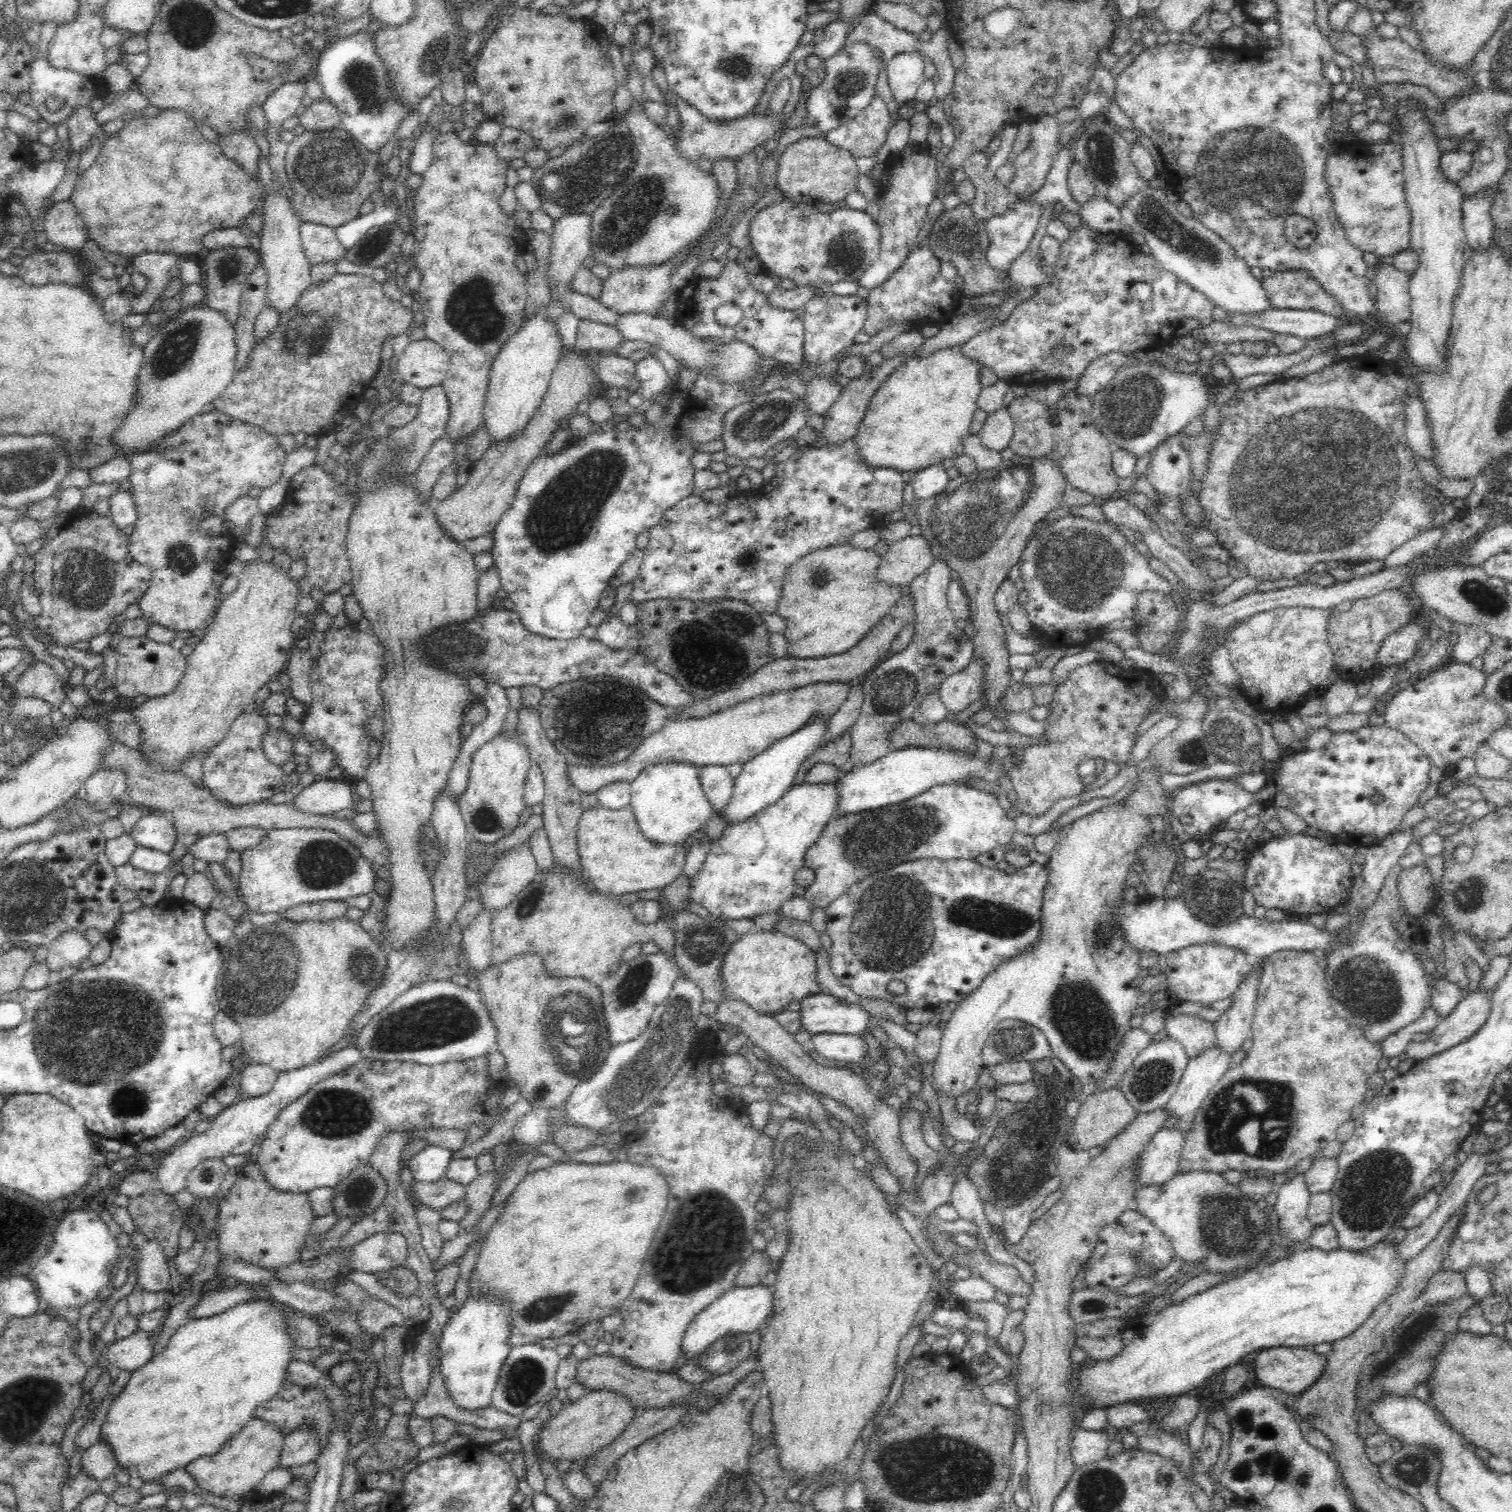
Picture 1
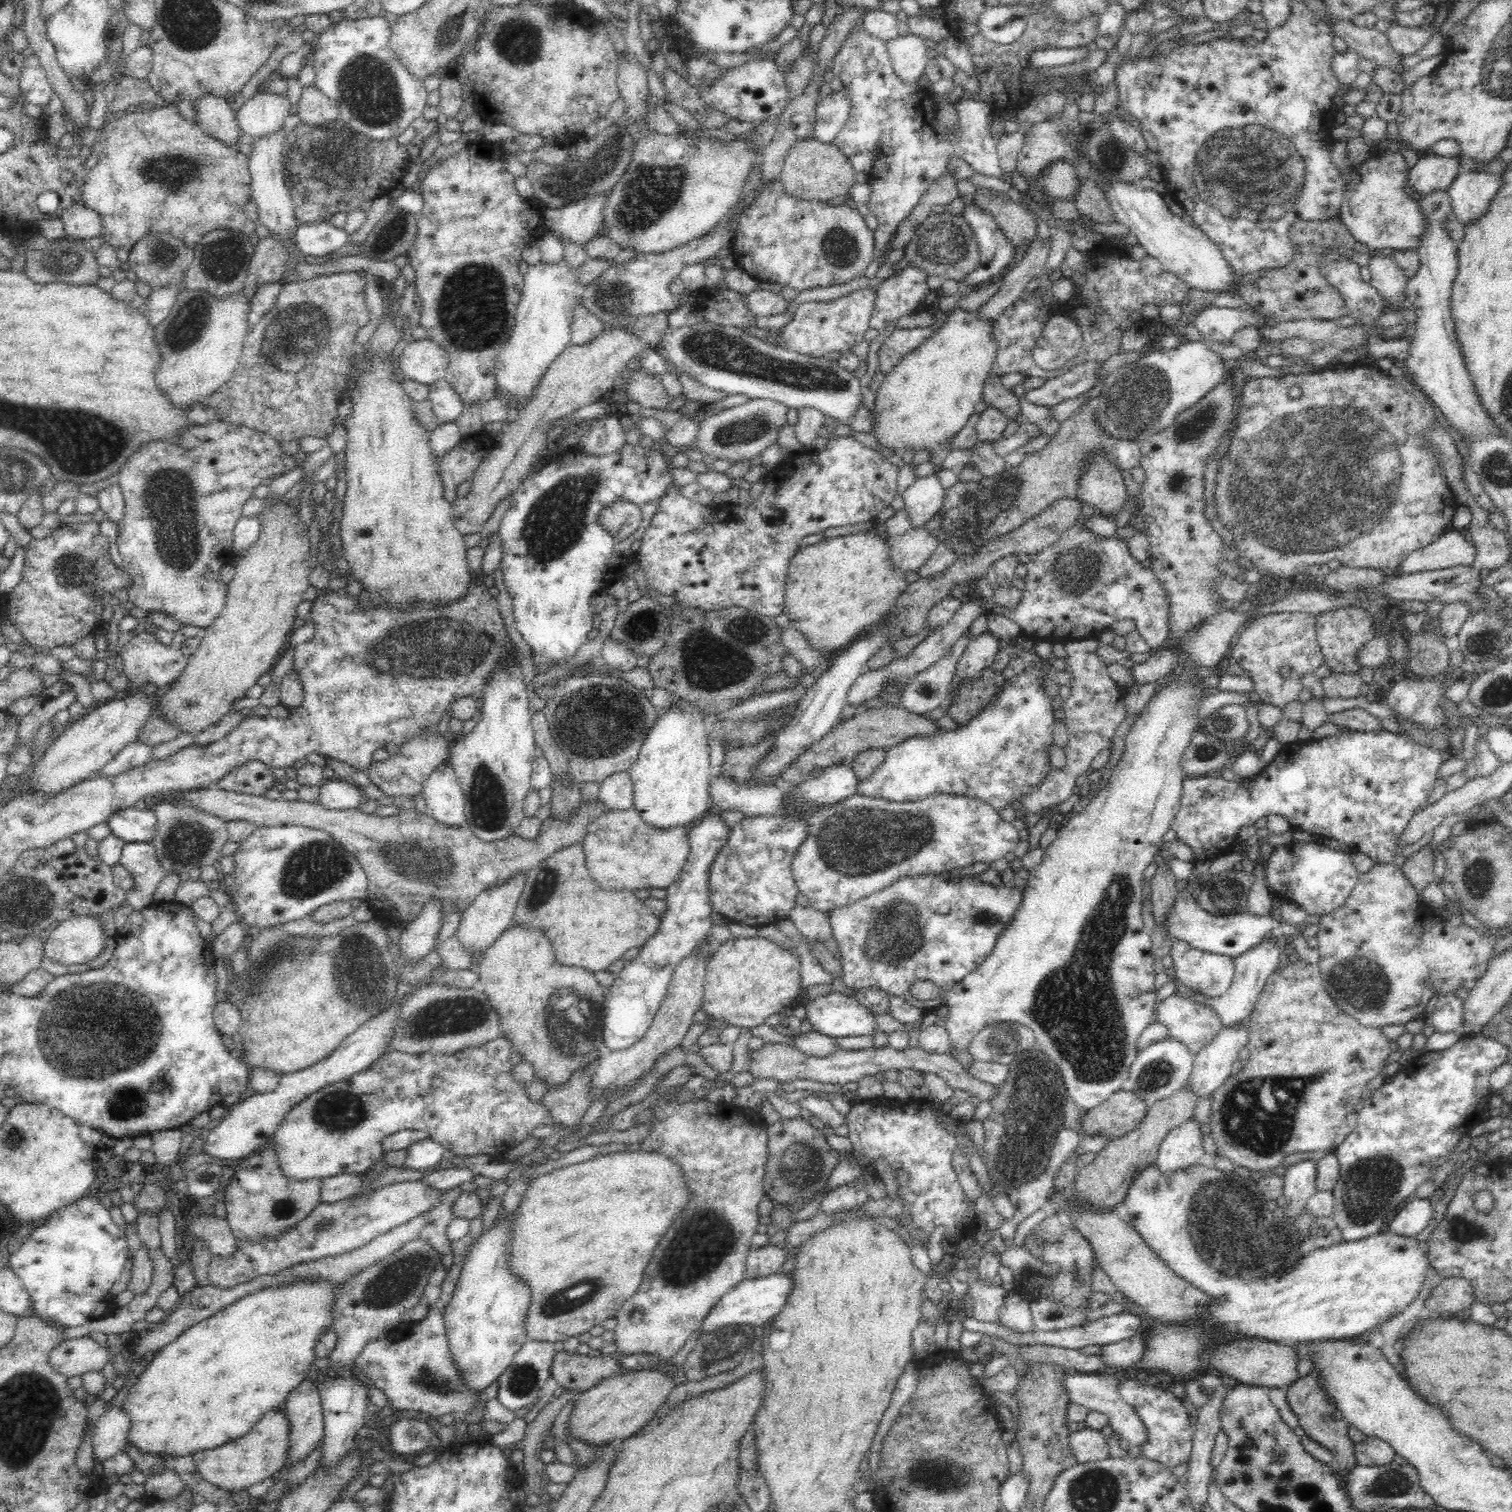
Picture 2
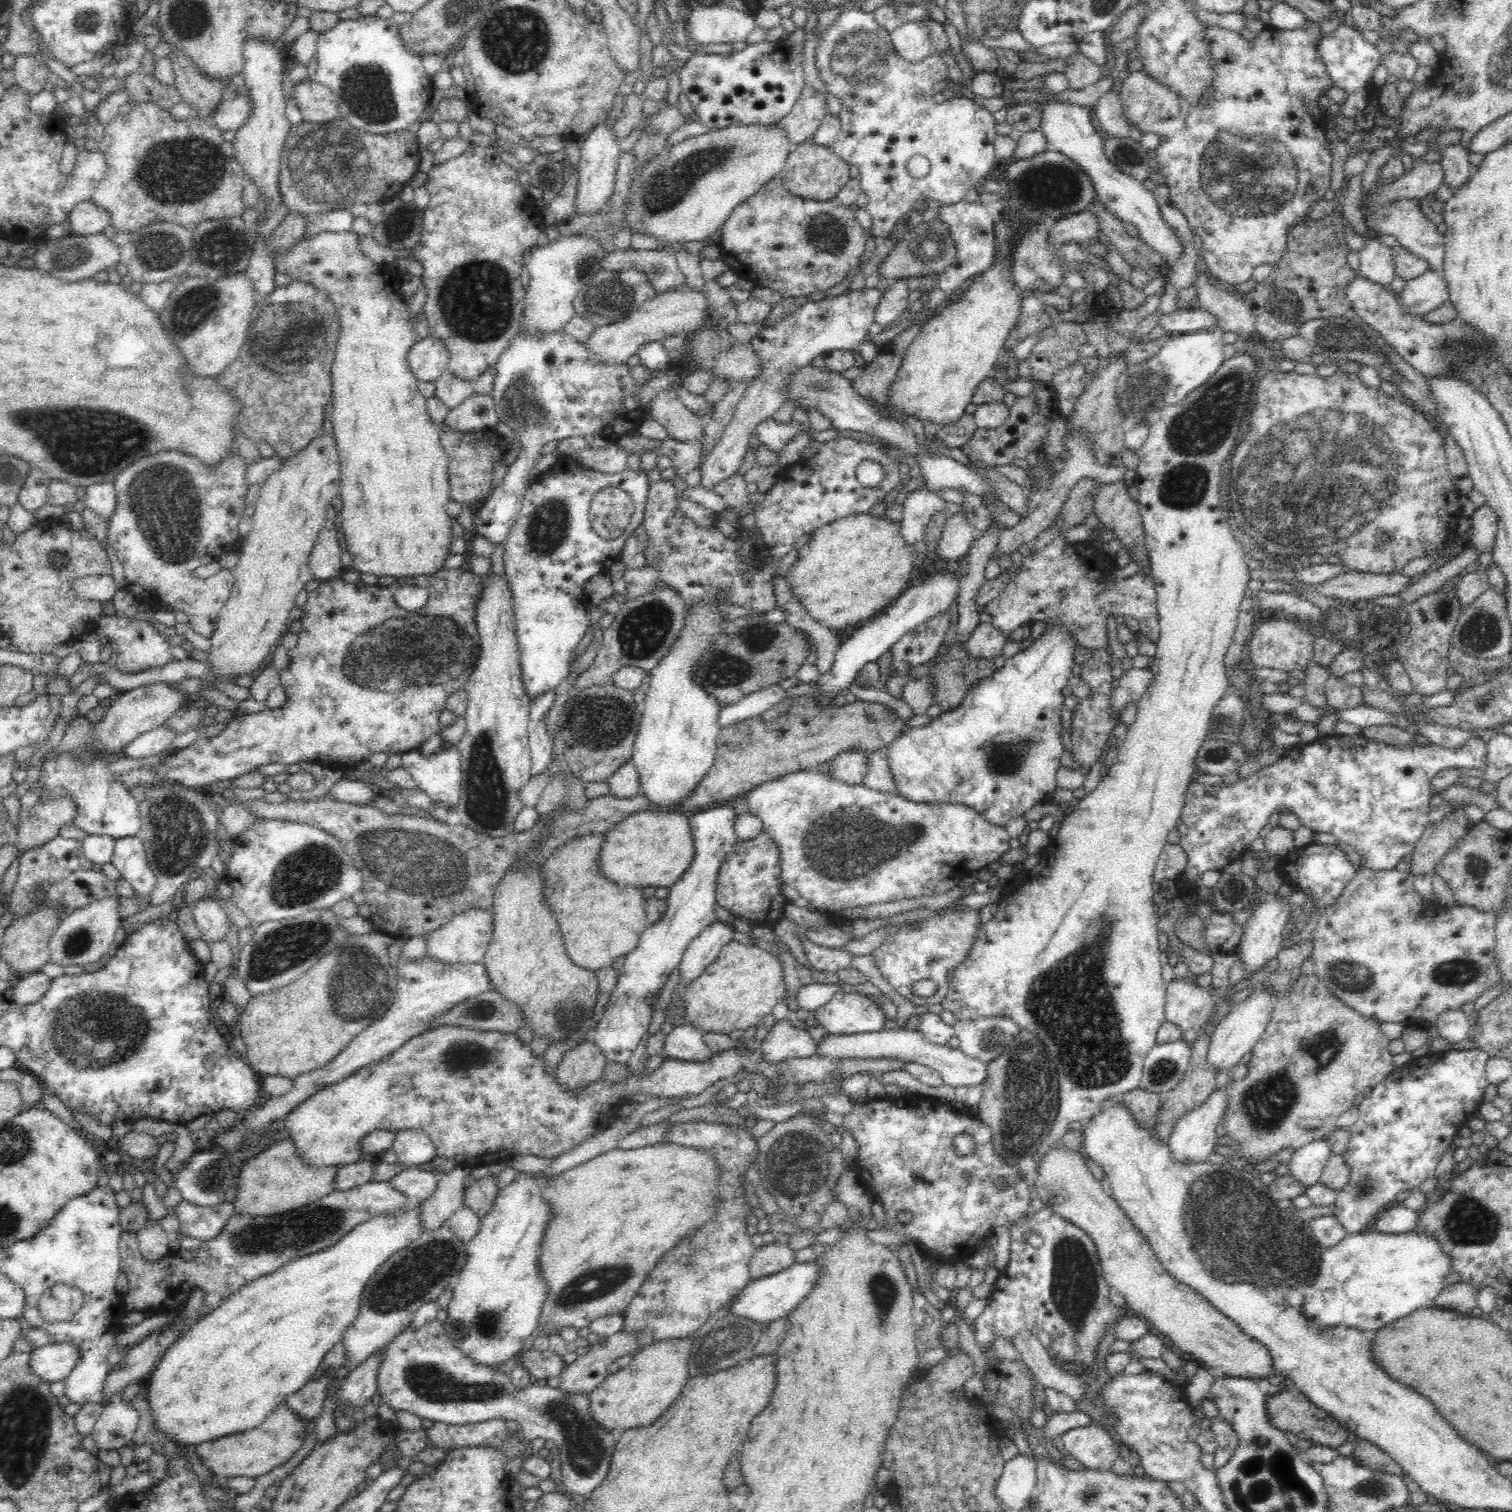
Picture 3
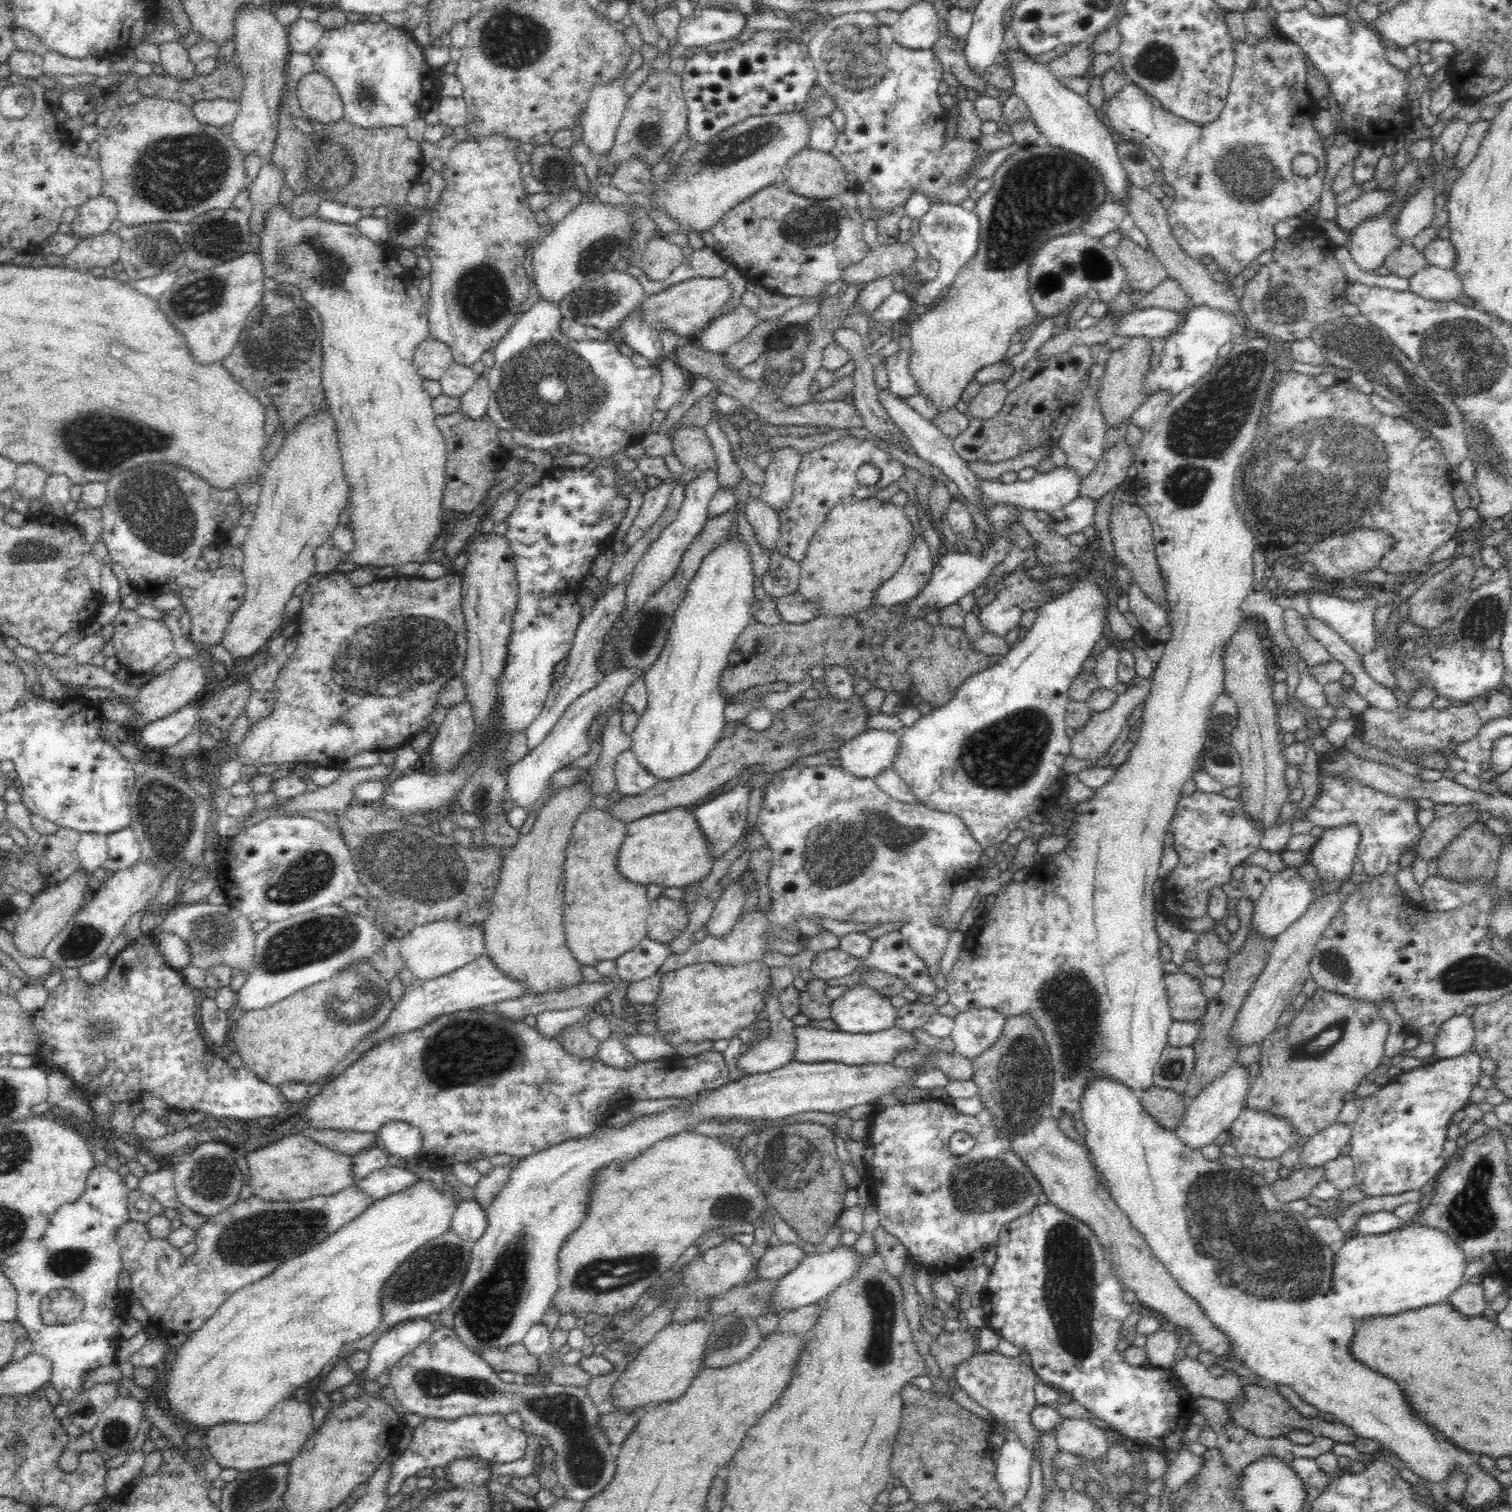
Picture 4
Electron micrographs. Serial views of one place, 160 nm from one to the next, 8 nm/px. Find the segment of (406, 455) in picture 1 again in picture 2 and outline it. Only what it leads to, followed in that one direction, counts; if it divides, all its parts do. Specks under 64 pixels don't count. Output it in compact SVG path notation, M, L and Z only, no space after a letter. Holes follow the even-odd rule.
M445 379L438 380L430 385L428 399L432 403L439 424L457 420L465 406L462 397Z

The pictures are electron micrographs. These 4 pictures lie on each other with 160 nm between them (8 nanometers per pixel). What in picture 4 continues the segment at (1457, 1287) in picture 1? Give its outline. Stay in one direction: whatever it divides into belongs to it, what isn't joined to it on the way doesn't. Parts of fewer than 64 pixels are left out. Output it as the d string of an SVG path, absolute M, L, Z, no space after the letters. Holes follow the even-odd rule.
M1478 1280L1462 1283L1462 1287L1450 1296L1448 1303L1464 1317L1480 1317L1491 1308L1491 1302L1486 1301L1486 1291Z

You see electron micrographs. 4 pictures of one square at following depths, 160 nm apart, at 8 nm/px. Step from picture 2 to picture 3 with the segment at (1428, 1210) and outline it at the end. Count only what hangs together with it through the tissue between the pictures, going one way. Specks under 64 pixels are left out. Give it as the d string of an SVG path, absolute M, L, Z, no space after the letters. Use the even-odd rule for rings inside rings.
M1400 1202L1395 1203L1376 1216L1374 1222L1371 1223L1370 1230L1386 1234L1408 1232L1415 1228L1420 1212L1420 1210L1410 1210L1400 1205Z

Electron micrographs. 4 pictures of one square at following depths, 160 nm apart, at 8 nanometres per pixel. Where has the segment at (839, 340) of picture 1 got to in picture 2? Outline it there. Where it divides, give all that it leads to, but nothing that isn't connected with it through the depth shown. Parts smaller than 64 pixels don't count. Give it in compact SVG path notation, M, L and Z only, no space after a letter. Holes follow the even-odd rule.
M868 286L854 290L848 295L838 298L838 300L829 302L804 302L798 306L792 320L779 330L763 330L754 326L734 328L744 331L749 336L758 338L768 346L771 346L771 348L784 348L812 358L822 357L824 354L834 351L842 354L842 352L850 351L865 340L866 331L870 329L870 320L875 300L875 288Z

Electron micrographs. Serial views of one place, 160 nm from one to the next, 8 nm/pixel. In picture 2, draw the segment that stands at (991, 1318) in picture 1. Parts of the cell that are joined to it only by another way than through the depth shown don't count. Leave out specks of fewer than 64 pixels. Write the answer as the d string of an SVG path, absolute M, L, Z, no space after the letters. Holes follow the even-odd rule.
M1012 1290L998 1312L998 1323L1016 1333L1032 1332L1034 1327L1029 1304L1017 1290Z

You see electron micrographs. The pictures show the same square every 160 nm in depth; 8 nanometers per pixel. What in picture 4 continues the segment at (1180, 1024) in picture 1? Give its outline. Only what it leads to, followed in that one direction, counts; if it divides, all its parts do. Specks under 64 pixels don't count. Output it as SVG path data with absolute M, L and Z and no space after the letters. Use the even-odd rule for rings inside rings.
M1178 970L1173 974L1164 972L1163 979L1173 1020L1188 1022L1202 1019L1207 1004L1199 978Z

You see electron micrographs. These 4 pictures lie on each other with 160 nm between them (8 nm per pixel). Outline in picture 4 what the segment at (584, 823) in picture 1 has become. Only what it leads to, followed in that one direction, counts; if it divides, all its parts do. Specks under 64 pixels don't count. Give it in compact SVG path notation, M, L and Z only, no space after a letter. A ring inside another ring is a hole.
M675 807L628 823L626 838L618 852L617 868L624 878L638 884L658 884L664 889L672 886L682 888L699 883L708 876L715 860L710 842L693 812Z

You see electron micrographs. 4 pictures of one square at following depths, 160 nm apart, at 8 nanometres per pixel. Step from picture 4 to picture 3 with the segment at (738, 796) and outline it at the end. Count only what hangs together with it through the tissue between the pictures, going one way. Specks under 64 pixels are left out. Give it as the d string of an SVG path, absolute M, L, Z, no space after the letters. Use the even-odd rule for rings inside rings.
M726 804L704 812L689 813L689 820L694 839L694 860L681 878L670 887L665 899L667 907L664 916L642 932L638 946L626 955L624 964L619 967L616 988L609 995L604 1014L590 1036L604 1053L606 1065L628 1062L638 1042L648 1034L648 1024L652 1018L652 1008L648 1006L644 996L660 992L670 972L679 965L690 941L706 926L715 922L717 876L726 856L738 844L734 833L737 814L733 806Z

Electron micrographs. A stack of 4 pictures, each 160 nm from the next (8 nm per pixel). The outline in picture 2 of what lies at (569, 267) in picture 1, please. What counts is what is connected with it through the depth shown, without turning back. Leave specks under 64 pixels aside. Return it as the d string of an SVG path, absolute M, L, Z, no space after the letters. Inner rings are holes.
M610 190L594 192L557 210L549 207L544 210L543 222L557 236L565 236L572 242L583 245L597 236L596 230L603 221L603 210L610 193Z

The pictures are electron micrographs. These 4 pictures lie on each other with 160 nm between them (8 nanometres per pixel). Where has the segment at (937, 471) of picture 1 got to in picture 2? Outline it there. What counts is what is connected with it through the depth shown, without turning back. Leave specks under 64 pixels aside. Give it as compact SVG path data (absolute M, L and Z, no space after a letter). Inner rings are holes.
M938 475L918 477L903 492L902 508L910 517L910 528L922 528L942 508L945 489Z

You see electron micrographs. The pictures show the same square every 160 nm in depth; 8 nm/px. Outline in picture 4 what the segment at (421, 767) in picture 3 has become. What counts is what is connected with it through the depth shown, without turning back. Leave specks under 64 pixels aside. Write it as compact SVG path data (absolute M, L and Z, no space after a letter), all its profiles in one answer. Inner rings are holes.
M465 699L452 704L446 709L445 719L438 725L435 737L428 746L431 755L427 760L431 768L456 768L458 760L470 746L474 733L475 718L470 701Z

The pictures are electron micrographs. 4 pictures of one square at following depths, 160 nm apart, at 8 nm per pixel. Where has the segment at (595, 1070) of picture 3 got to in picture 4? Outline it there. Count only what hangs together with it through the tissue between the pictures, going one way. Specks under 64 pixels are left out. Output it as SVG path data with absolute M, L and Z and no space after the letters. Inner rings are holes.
M579 1022L562 1028L557 1038L566 1052L580 1059L595 1059L597 1056L599 1042L590 1034L587 1027Z

